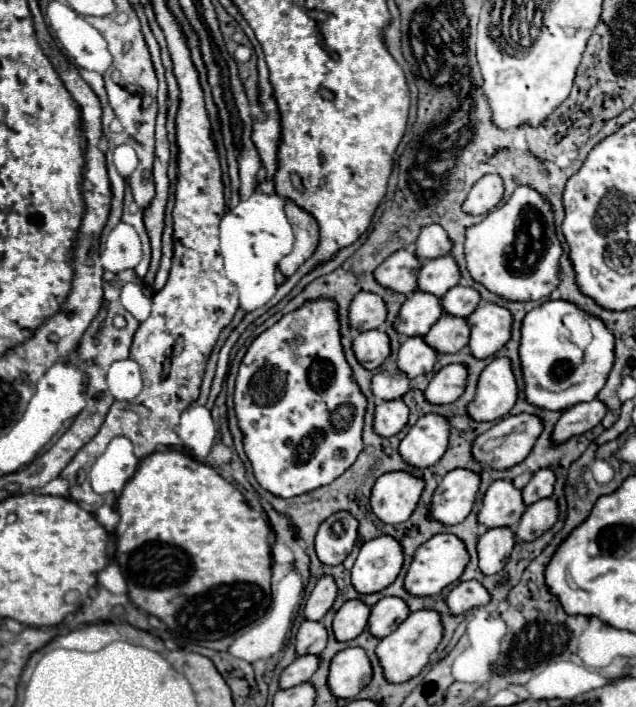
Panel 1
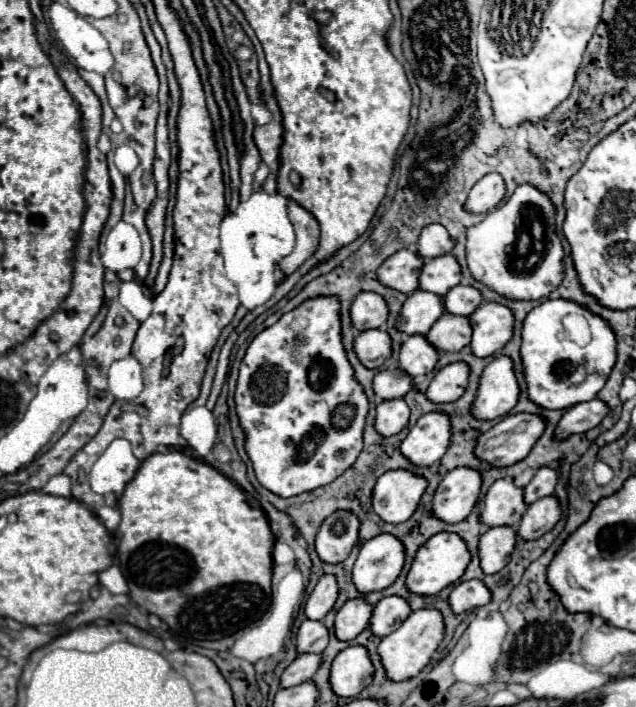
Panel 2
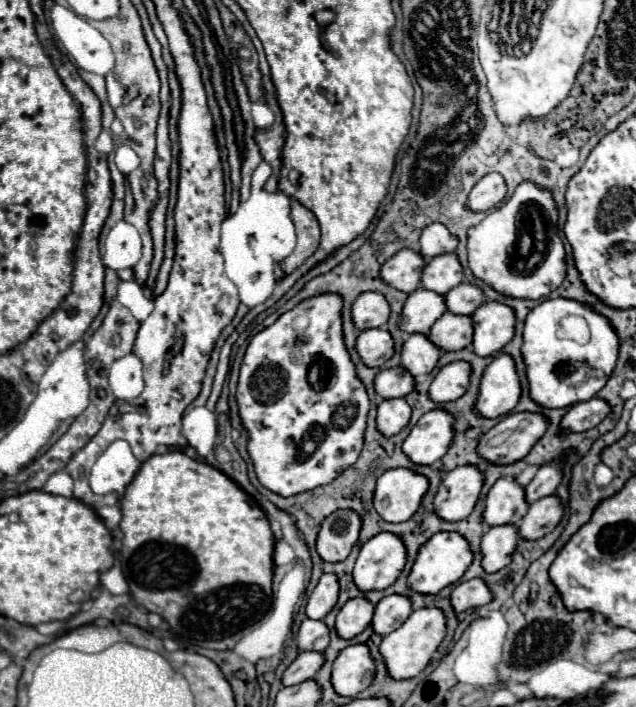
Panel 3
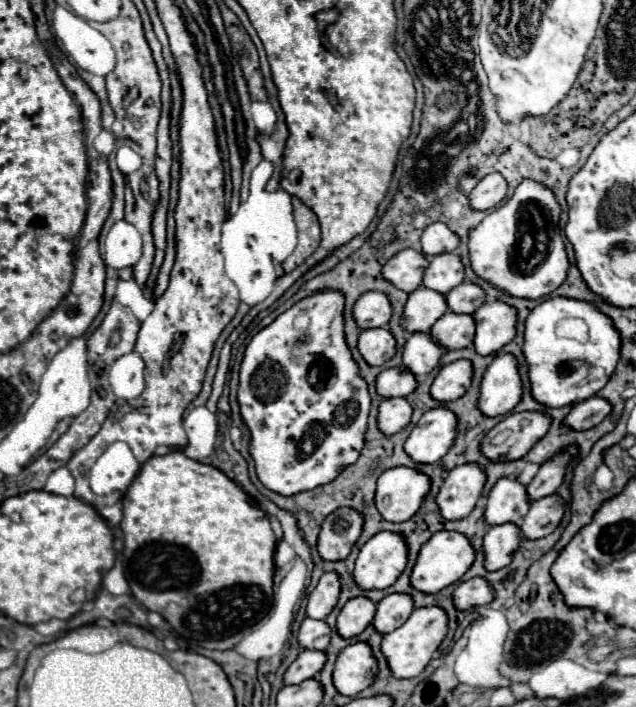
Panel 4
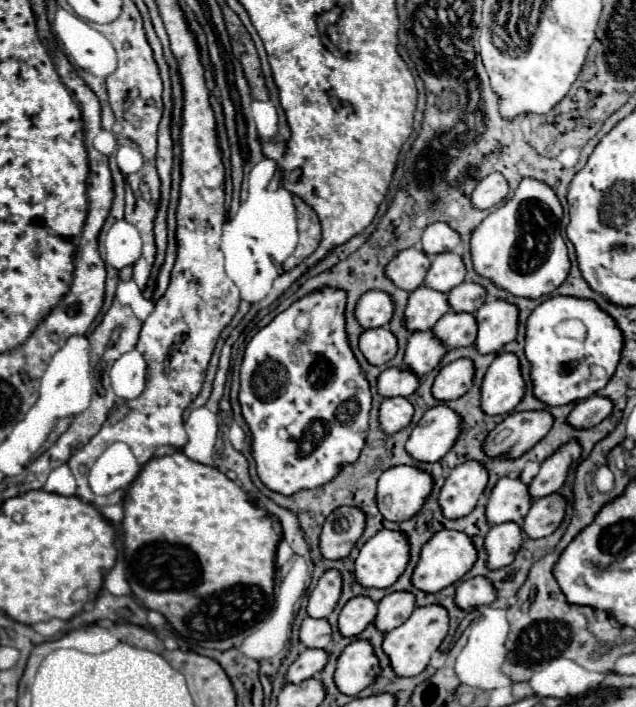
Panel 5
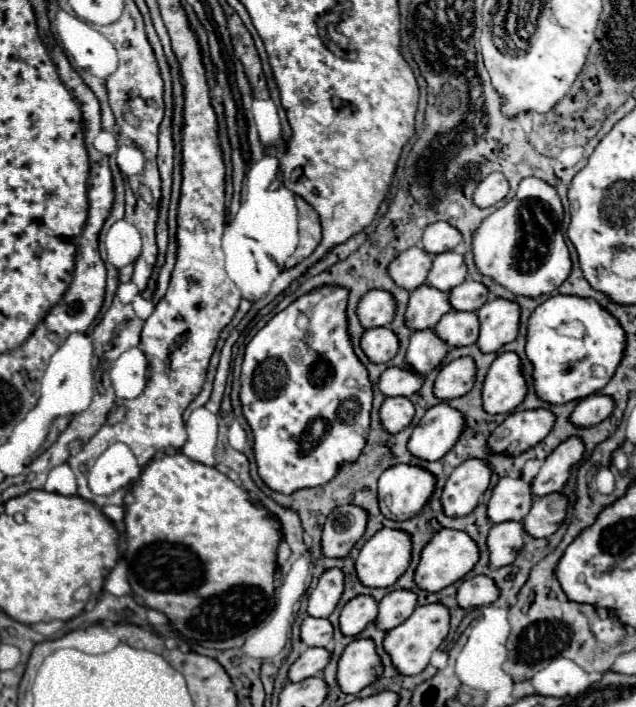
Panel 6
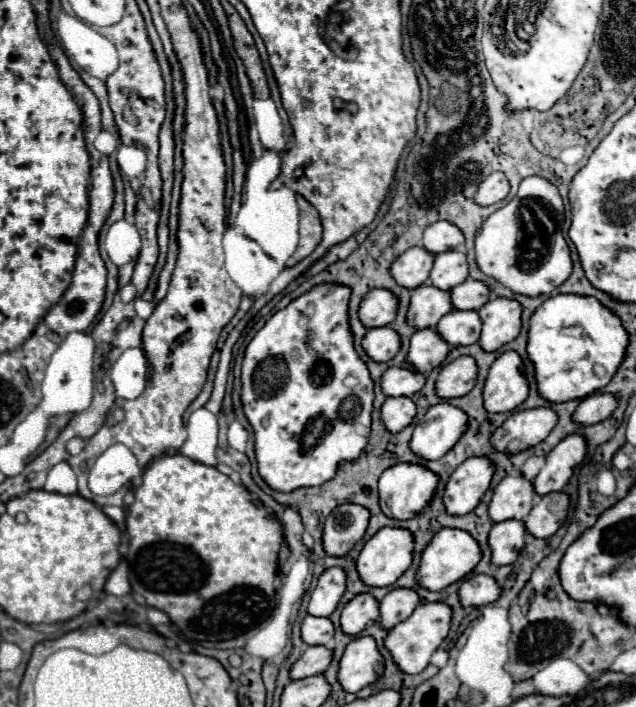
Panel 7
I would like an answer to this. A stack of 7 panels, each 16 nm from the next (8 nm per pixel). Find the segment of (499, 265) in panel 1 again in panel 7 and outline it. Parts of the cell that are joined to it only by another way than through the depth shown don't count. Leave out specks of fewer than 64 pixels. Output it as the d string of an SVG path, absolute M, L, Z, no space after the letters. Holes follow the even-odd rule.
M530 176L520 182L516 196L490 214L474 238L476 264L480 272L524 296L552 294L572 272L572 258L562 236L564 204L558 188L544 178Z

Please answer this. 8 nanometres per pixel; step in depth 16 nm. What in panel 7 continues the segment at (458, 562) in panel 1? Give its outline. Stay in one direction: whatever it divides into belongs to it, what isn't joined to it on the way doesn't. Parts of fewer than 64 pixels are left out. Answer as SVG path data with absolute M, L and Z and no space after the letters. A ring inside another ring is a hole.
M442 528L440 532L436 532L436 536L430 540L428 548L424 548L424 552L422 552L420 568L416 572L416 582L422 588L436 592L436 590L442 590L446 586L462 580L468 572L472 572L472 568L478 562L480 562L480 546L468 532L454 530L454 528Z

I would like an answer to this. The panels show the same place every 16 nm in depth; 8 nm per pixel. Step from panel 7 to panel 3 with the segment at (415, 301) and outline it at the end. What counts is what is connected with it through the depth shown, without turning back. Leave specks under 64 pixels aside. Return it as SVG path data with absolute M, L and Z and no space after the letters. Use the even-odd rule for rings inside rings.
M418 288L412 292L402 308L398 328L408 334L428 334L432 324L446 312L444 296Z

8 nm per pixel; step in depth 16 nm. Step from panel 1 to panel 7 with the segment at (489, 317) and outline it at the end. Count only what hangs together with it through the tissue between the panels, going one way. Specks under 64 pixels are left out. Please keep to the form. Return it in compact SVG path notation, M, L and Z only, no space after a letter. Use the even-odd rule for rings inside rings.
M494 298L486 302L478 310L478 316L482 320L482 330L478 340L480 348L484 352L496 352L504 344L512 342L520 332L520 314L522 308L516 300Z

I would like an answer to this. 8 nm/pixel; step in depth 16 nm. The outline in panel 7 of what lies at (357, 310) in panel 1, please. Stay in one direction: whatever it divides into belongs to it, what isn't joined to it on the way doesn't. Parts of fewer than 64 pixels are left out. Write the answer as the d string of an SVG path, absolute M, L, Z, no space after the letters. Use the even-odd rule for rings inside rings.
M372 290L360 302L358 316L366 328L376 328L392 324L392 320L396 318L396 310L398 310L398 300L392 292Z

